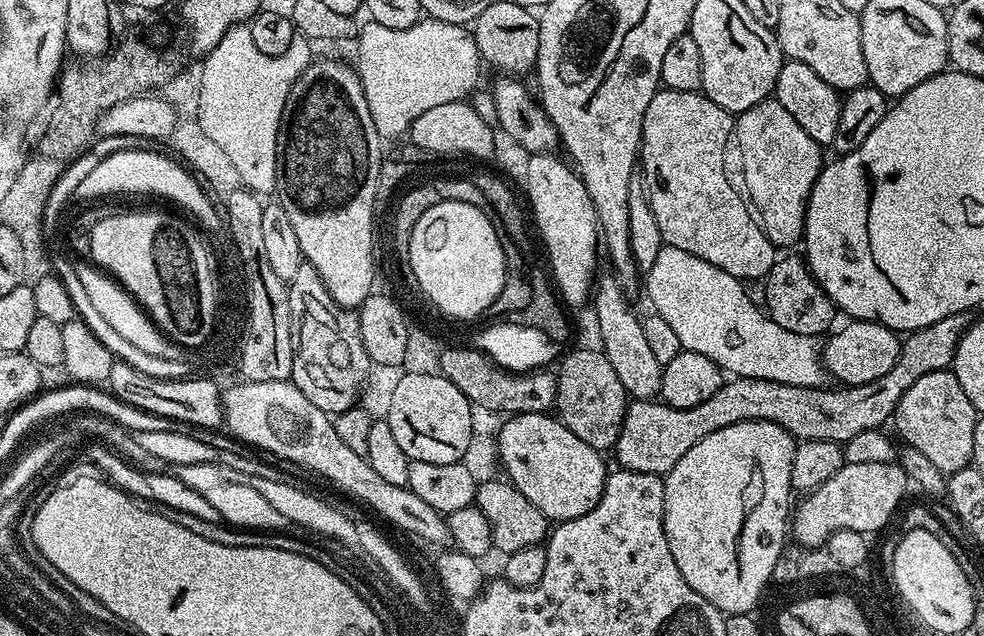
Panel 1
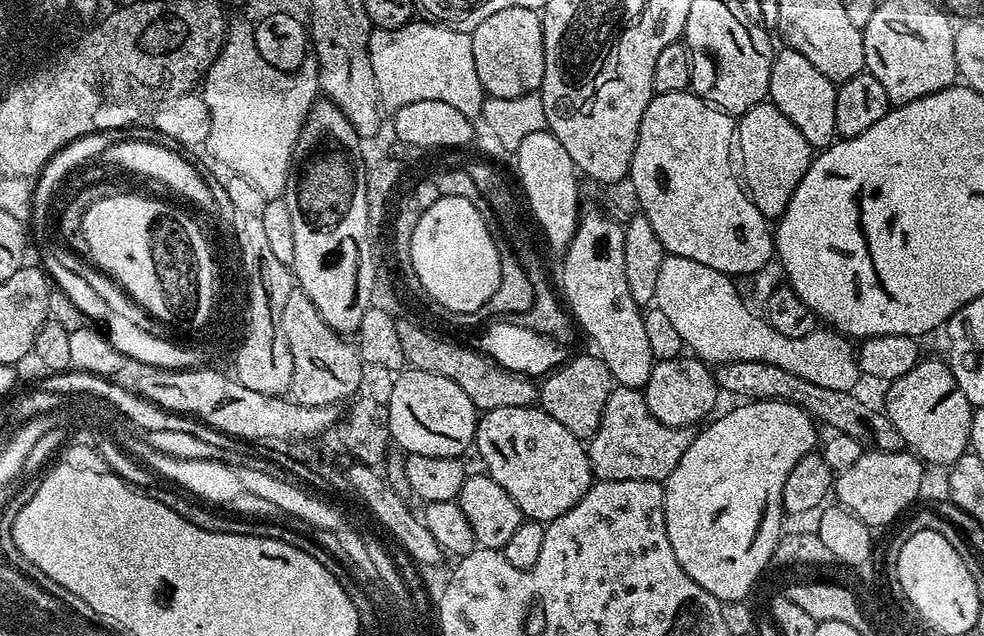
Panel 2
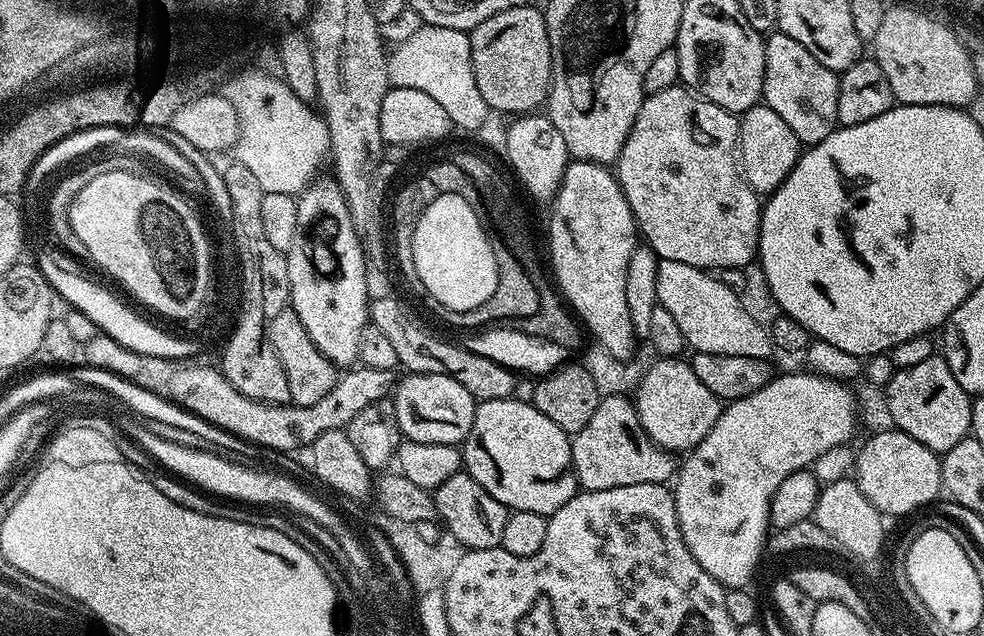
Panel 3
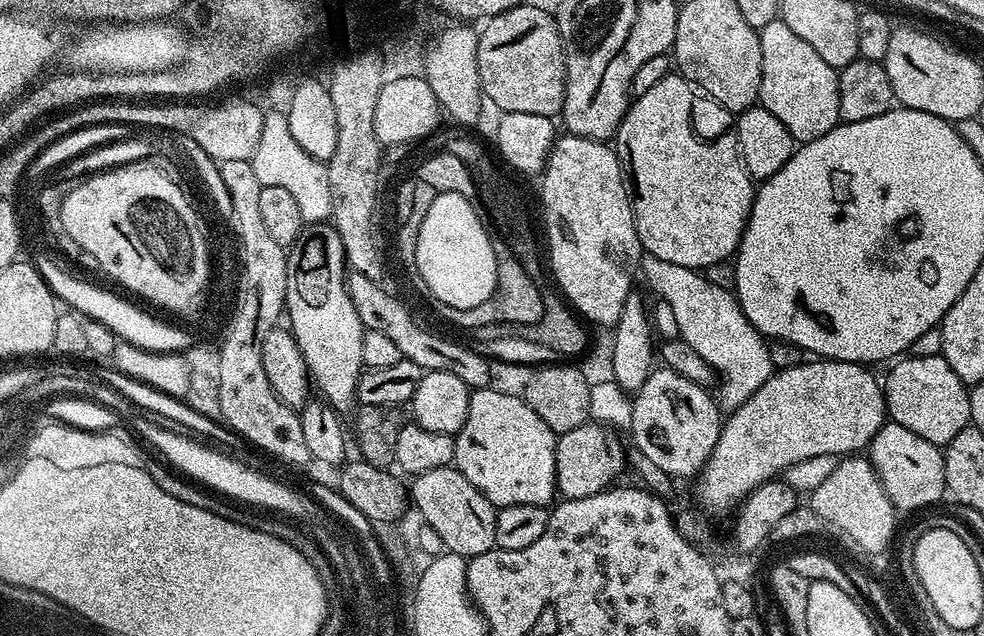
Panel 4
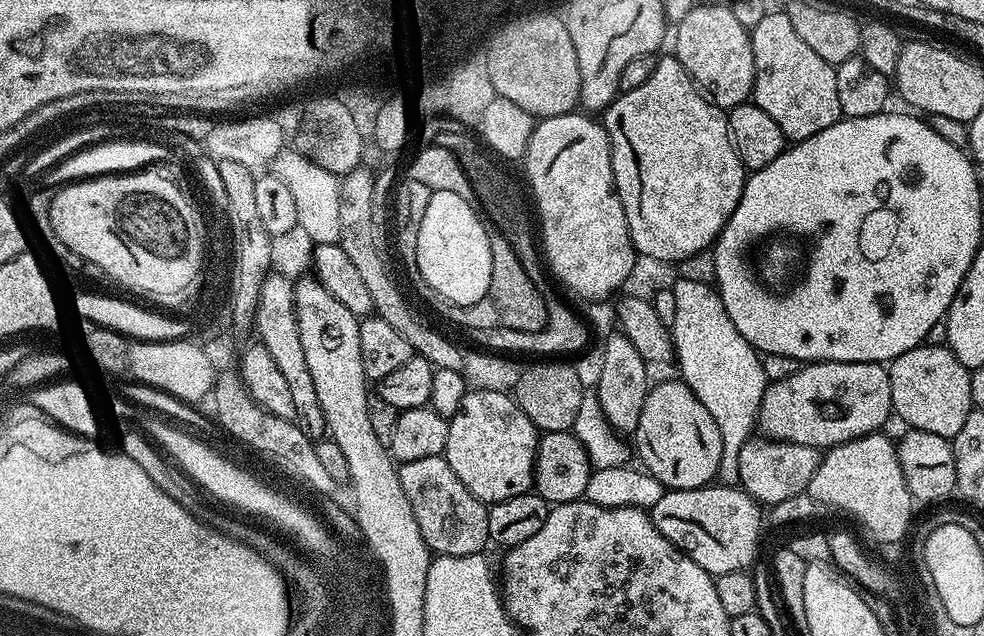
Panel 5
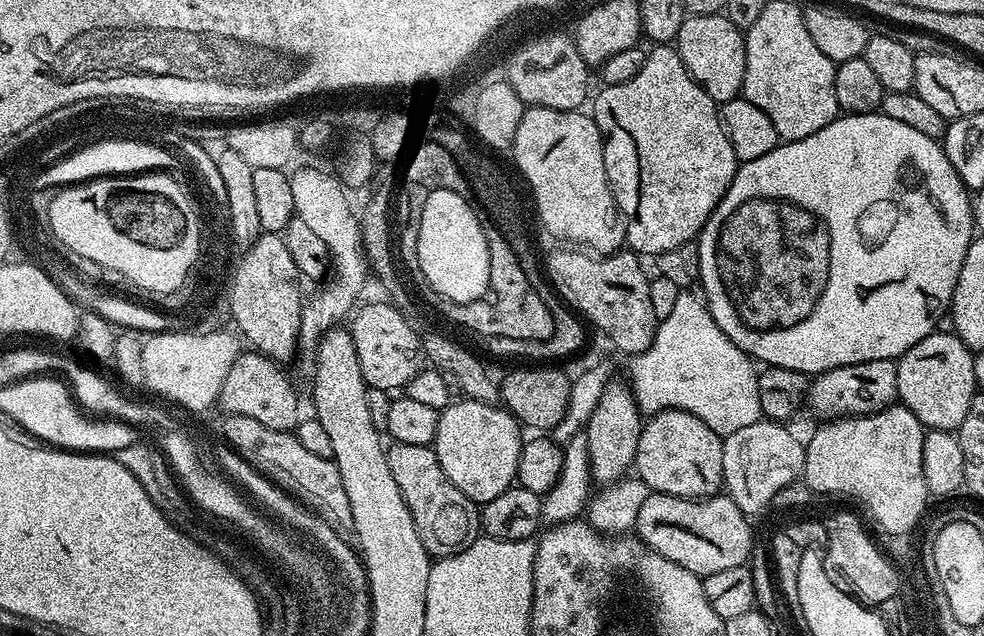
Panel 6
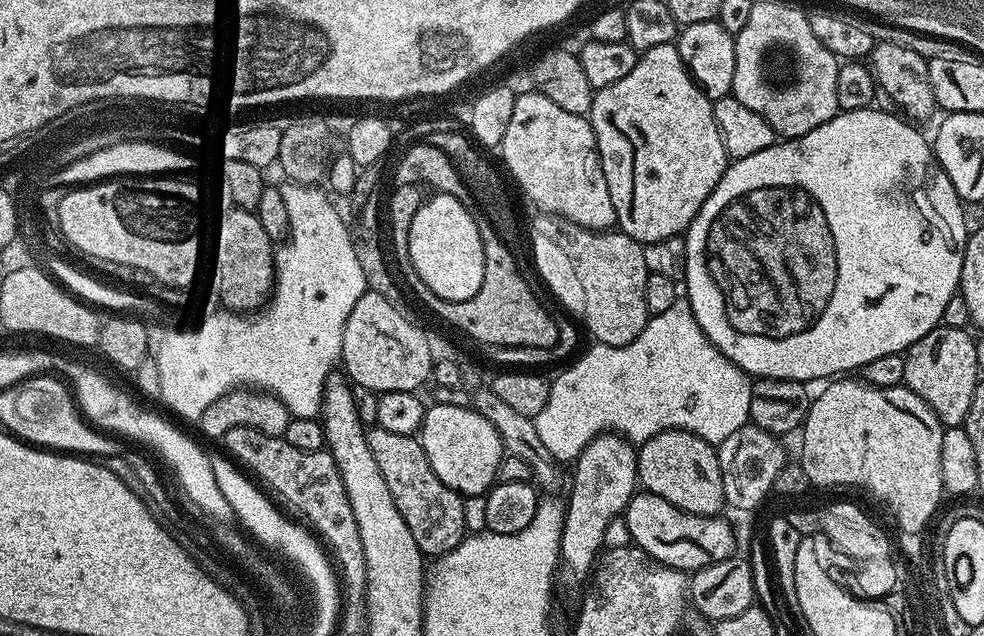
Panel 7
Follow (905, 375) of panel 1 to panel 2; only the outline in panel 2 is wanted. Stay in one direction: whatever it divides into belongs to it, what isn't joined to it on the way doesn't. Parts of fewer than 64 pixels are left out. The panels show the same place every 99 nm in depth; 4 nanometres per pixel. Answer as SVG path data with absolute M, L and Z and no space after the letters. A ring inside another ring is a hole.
M617 385L613 387L610 398L607 399L602 422L587 445L592 475L596 480L654 480L663 482L668 479L674 466L678 466L678 462L682 462L682 454L686 454L695 433L695 429L690 426L670 427L658 422L649 414L641 389Z

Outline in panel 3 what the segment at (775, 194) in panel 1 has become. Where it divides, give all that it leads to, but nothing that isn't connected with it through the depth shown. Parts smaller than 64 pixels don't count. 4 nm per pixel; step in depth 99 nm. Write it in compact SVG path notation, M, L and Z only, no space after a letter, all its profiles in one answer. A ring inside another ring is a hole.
M763 102L746 110L739 121L738 167L744 181L758 194L776 192L801 158L802 145L799 138L794 130L790 130L790 126L786 126L786 122L782 122L782 117L774 114L774 110L770 110L770 106Z

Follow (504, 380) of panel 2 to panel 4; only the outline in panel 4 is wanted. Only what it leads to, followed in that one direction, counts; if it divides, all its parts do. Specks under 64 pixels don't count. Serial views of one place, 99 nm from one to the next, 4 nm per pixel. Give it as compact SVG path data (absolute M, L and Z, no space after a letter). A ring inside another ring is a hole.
M349 271L346 279L350 302L354 302L354 310L358 310L358 318L364 323L365 329L369 332L386 334L386 338L391 338L394 346L398 346L403 359L414 362L425 372L454 374L462 378L462 382L466 382L472 390L489 387L491 380L488 379L491 378L492 372L488 369L489 361L483 355L480 357L474 349L467 348L456 340L447 340L436 332L427 332L422 325L416 324L411 310L403 304L405 301L399 295L388 293L381 284L377 284L366 274Z

